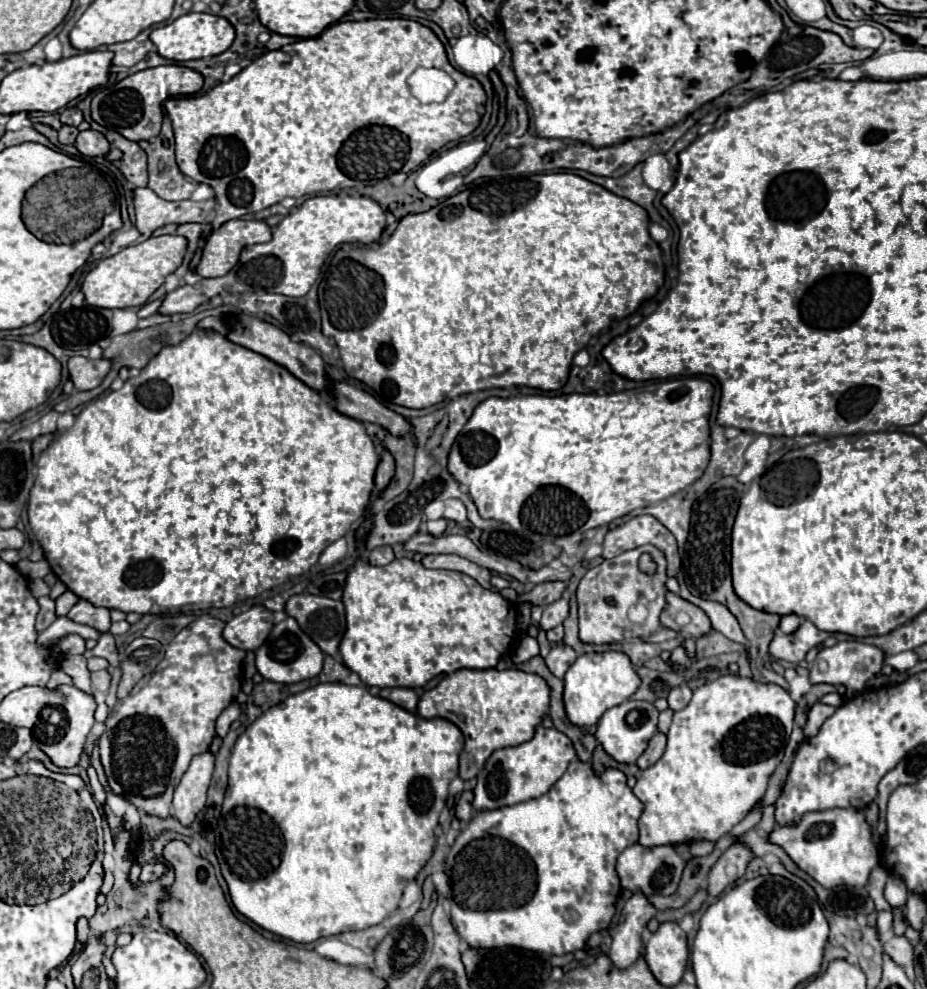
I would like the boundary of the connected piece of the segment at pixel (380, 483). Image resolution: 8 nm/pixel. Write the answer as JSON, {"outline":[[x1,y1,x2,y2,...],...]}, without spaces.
{"outline":[[384,450,378,470,376,470,376,494,380,494,388,486,392,476,394,476,394,458,388,450]]}

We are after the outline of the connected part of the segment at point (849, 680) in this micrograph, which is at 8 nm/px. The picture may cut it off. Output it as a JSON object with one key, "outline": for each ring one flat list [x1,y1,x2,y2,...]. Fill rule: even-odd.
{"outline":[[848,640,848,642,838,642,830,648,822,648,816,656,816,660,812,662,812,668,810,668,810,682,812,684,820,684,820,682,826,682,826,684,844,684,848,694,856,694,860,690,864,690,866,682,880,672,882,668,882,662,884,662,884,654,880,652,880,648,876,646,870,646,870,644,864,644,864,642,856,642,856,640]]}

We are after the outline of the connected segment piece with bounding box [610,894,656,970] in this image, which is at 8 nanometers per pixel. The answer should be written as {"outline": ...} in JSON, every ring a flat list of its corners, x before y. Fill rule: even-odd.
{"outline":[[632,894,626,900,620,920,612,932,610,958,616,968,624,970,638,960,642,950,642,930,648,920,654,918,654,914,656,908,648,902,644,894]]}

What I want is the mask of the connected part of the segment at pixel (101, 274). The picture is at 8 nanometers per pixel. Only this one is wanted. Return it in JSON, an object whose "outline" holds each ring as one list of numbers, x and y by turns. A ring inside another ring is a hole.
{"outline":[[178,234,158,236,158,238,152,236,140,244,122,248,118,254,114,254,110,258,100,260,98,266,94,270,90,270,88,276,84,278,82,292,86,296,86,302,90,306,110,308,110,310,130,308,130,306,140,308,142,304,146,304,146,300,152,296,152,292,158,290,158,286,164,282,164,278,182,264,186,246,188,246,188,240]]}

